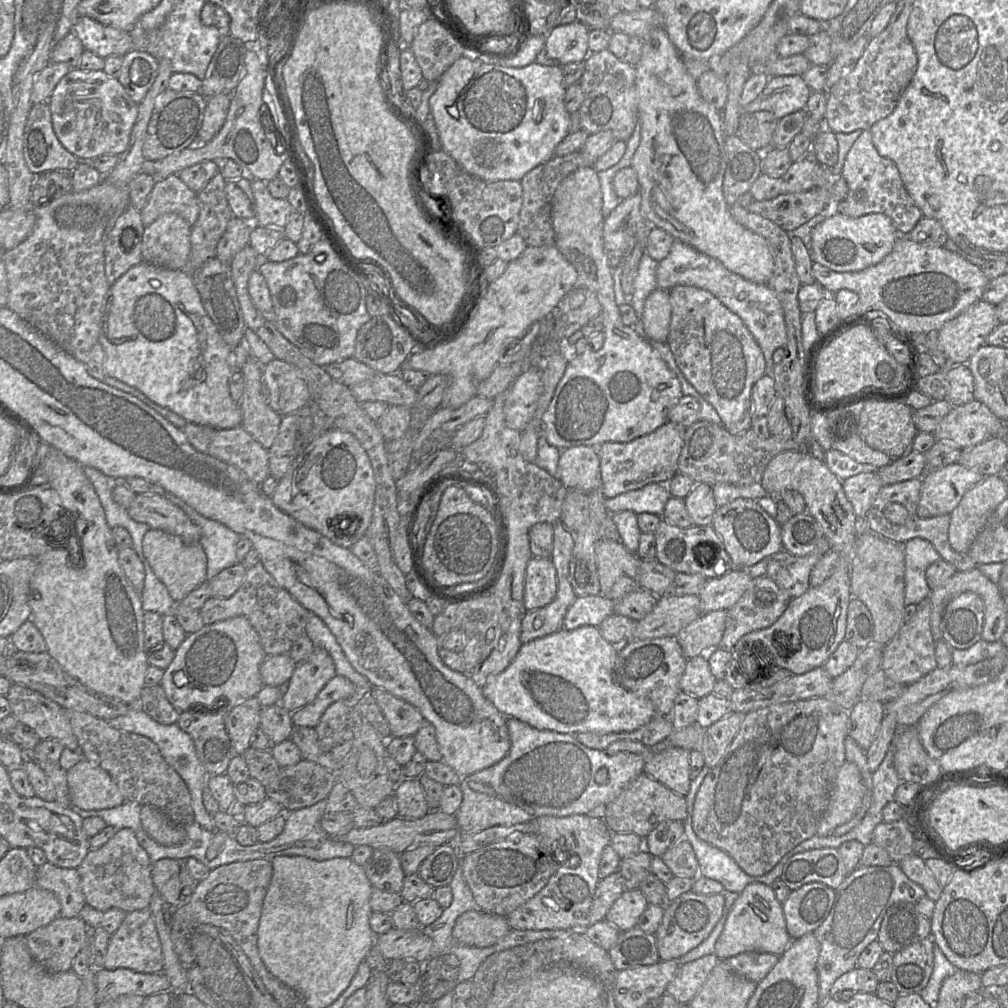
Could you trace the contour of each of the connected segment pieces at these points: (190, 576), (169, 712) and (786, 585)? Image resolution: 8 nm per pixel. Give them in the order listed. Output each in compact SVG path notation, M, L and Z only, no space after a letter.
M150 528L143 537L142 549L153 572L166 586L176 603L179 603L202 583L208 581L206 579L207 557L199 542L187 543L176 535Z
M160 684L143 688L140 695L140 708L163 725L176 723L180 714L180 711L168 701Z
M781 549L767 559L766 576L792 598L801 596L809 588L810 573L820 553L796 556Z

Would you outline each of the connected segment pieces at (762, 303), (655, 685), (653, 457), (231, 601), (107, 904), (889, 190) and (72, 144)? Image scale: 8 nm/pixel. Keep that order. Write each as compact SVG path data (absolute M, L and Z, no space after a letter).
M675 239L668 255L658 262L658 288L669 291L677 285L695 286L712 293L747 326L760 346L766 361L766 373L773 377L773 353L787 343L784 310L774 290L767 284L758 284L728 270L719 260L699 252L692 246Z
M675 636L643 640L630 640L619 647L614 668L614 679L623 688L649 699L654 707L652 719L644 726L630 732L599 734L581 732L573 734L577 740L591 749L606 750L608 746L619 740L640 741L652 747L674 732L674 701L681 692L680 680L686 668L687 658Z
M668 421L655 431L630 442L605 442L597 447L604 496L614 498L650 483L667 484L678 473L678 458L684 444L684 434L685 427Z
M262 563L247 569L242 585L233 595L228 598L210 597L199 611L204 625L237 616L246 617L258 634L267 656L289 653L295 641L306 633L306 622L310 613L276 582Z
M123 828L102 847L90 850L77 868L86 904L101 911L119 909L126 913L149 908L156 889L147 852L139 845L134 832Z
M870 129L863 130L849 149L842 171L849 191L847 197L834 204L834 212L857 218L870 213L888 216L899 235L908 235L923 217L921 209L906 190L897 165L889 158L881 156L872 142Z
M79 68L72 69L56 85L55 89L53 90L48 100L48 103L51 110L53 129L58 140L70 153L72 153L80 161L90 161L101 155L120 155L121 153L123 153L129 144L130 135L138 116L138 104L136 104L131 99L131 97L128 95L125 88L122 86L122 84L119 82L117 78L110 77L103 70L86 71Z

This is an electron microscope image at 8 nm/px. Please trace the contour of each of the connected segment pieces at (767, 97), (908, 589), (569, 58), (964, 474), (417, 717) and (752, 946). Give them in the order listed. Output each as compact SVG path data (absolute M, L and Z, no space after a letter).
M801 75L773 76L760 95L742 109L742 113L769 111L780 119L805 109L810 91Z
M912 538L903 545L905 554L905 605L920 603L931 593L926 581L926 569L940 555L934 546L923 538Z
M579 20L555 26L546 37L545 50L549 58L555 59L560 65L570 62L584 61L589 55L588 37L590 28Z
M959 463L928 469L922 476L918 516L930 518L950 514L964 494L980 483L984 477L982 473Z
M372 687L371 692L388 721L392 737L413 737L422 727L424 717L413 705L379 687Z
M754 882L743 889L732 905L723 931L715 943L714 954L719 960L745 952L781 956L791 941L786 929L782 904L777 901L771 886Z

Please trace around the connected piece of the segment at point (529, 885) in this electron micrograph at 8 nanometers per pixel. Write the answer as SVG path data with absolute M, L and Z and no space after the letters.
M514 832L500 842L465 855L462 859L462 870L480 910L506 917L545 887L550 876L556 870L556 862L547 856L547 849L542 847L535 834Z

